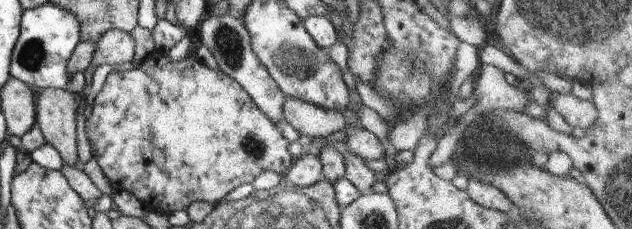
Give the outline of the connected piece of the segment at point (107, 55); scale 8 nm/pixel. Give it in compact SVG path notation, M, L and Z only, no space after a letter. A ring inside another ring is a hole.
M108 30L96 43L91 67L121 65L133 59L135 44L127 31Z

